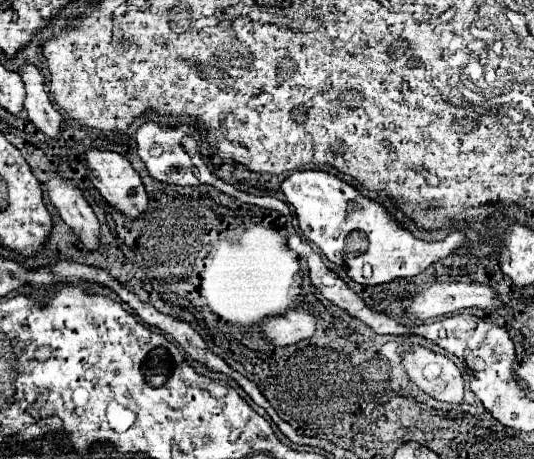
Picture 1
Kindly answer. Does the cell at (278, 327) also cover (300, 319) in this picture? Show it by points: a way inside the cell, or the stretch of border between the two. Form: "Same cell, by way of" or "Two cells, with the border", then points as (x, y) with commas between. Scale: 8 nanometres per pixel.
Same cell, by way of (279, 327)

